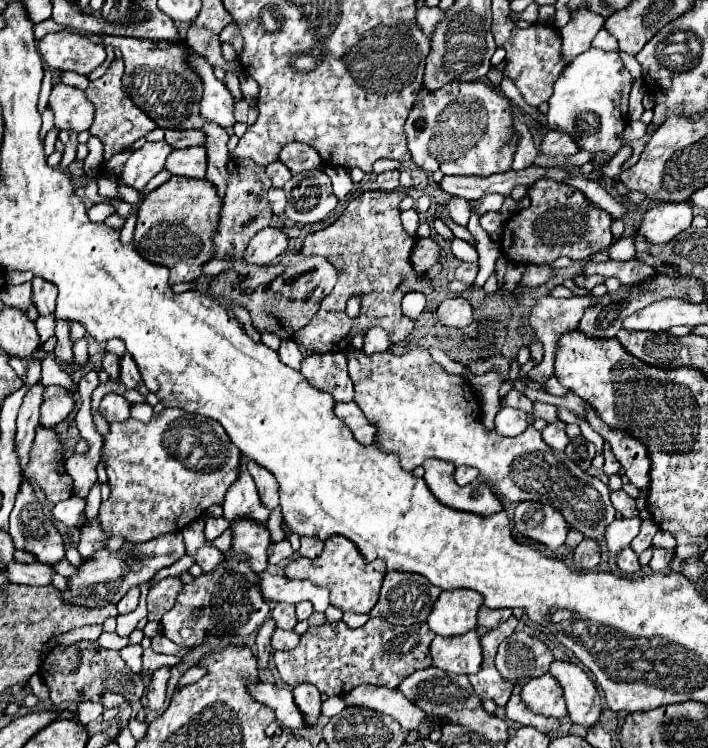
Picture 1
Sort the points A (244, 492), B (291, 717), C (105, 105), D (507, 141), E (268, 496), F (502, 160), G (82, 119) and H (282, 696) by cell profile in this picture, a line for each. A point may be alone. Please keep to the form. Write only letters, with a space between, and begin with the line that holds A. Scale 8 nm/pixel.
A
B H
C
D F
E
G

